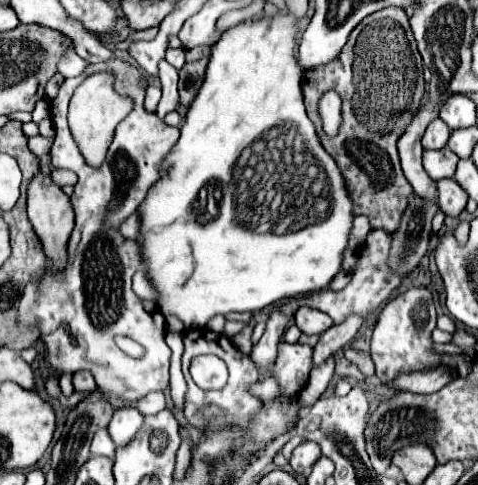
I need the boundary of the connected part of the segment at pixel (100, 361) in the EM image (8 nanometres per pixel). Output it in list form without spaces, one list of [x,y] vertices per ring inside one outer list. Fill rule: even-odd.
[[[114,58],[88,66],[84,74],[76,78],[66,78],[58,90],[58,96],[50,100],[50,116],[56,128],[56,140],[50,150],[52,166],[68,168],[78,174],[74,194],[70,196],[72,208],[76,212],[76,226],[68,242],[66,270],[56,274],[48,262],[40,286],[30,282],[24,288],[18,310],[18,320],[22,326],[38,326],[42,330],[42,340],[46,344],[48,360],[54,372],[66,374],[90,370],[102,390],[112,392],[124,400],[140,400],[148,392],[166,390],[170,366],[170,348],[164,342],[164,316],[158,314],[158,310],[146,312],[144,302],[130,288],[134,272],[142,266],[140,246],[122,238],[118,232],[120,222],[136,212],[138,204],[146,196],[146,190],[158,180],[158,164],[178,140],[178,128],[166,126],[156,114],[146,112],[146,86],[140,86],[142,80],[148,82],[142,70],[120,58]],[[114,66],[122,66],[122,76],[130,80],[124,90],[134,98],[134,110],[118,124],[108,160],[104,160],[100,168],[92,168],[86,164],[80,150],[74,146],[74,140],[70,138],[66,110],[74,88],[86,76],[100,70],[114,70]],[[116,334],[136,340],[144,346],[146,354],[140,360],[126,356],[114,344]]]

